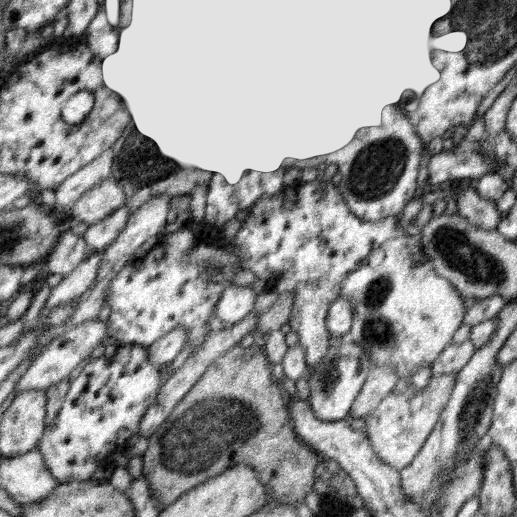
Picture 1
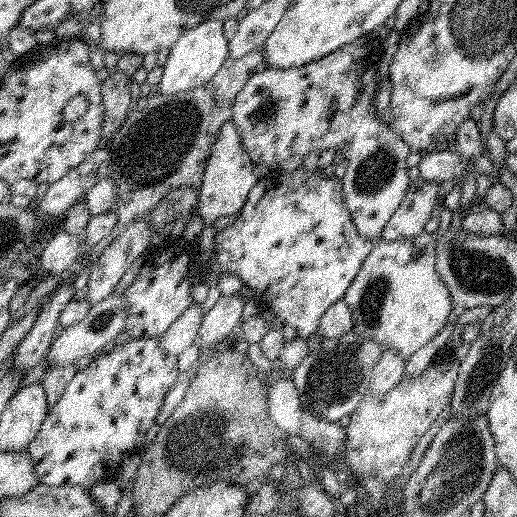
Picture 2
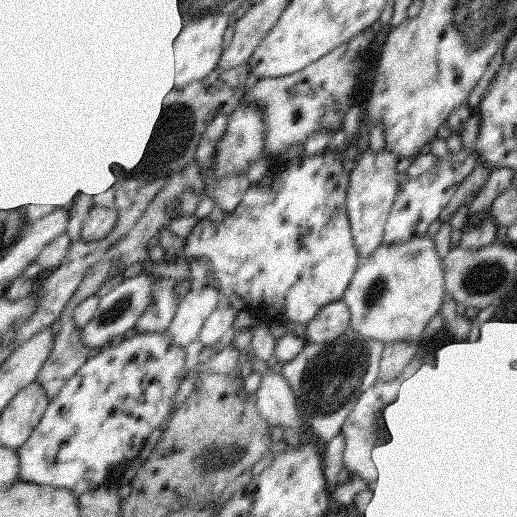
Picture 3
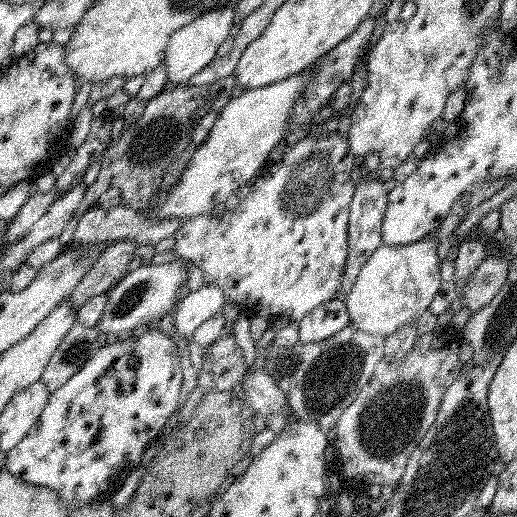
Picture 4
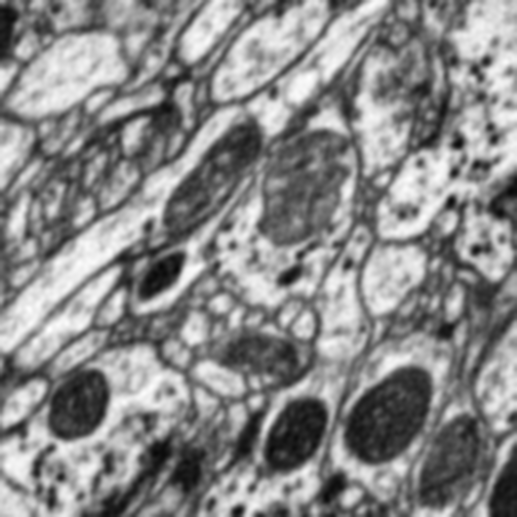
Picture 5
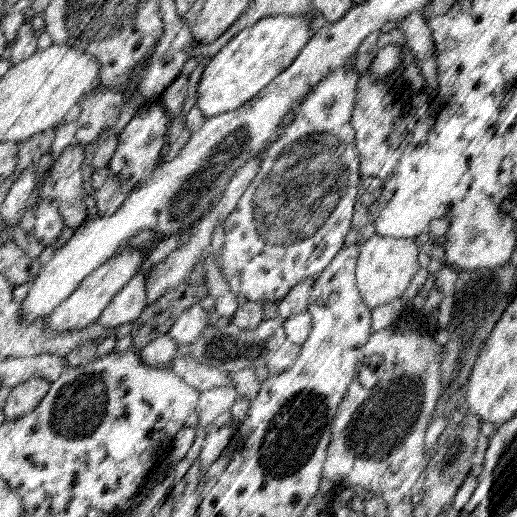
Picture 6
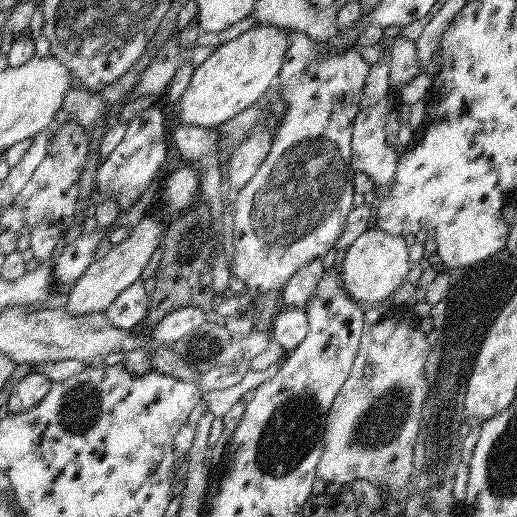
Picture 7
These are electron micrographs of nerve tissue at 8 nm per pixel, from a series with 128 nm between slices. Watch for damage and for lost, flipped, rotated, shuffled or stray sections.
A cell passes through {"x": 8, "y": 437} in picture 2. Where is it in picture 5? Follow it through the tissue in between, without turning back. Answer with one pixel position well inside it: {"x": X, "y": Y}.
{"x": 24, "y": 401}

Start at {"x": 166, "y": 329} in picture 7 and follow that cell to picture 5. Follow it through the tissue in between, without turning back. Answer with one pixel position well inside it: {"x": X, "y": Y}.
{"x": 194, "y": 330}

